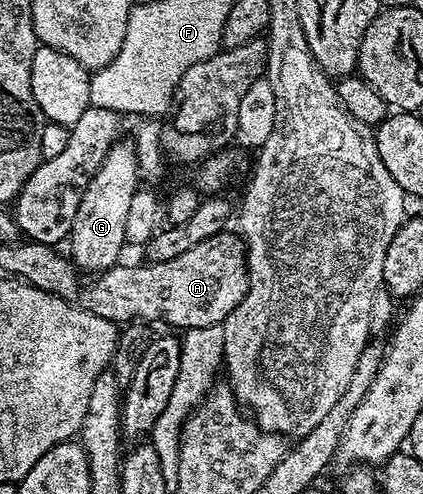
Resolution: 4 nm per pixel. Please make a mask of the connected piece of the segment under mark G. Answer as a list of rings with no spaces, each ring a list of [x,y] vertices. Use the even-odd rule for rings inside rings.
[[[120,140],[111,147],[111,151],[105,156],[101,168],[89,180],[85,192],[81,196],[81,204],[77,208],[77,216],[73,220],[71,237],[69,239],[69,257],[80,271],[87,276],[98,276],[104,270],[120,265],[123,254],[123,246],[128,245],[125,236],[125,219],[129,212],[129,207],[133,201],[136,190],[140,189],[141,175],[139,172],[139,156],[135,153],[134,145],[130,141]]]

